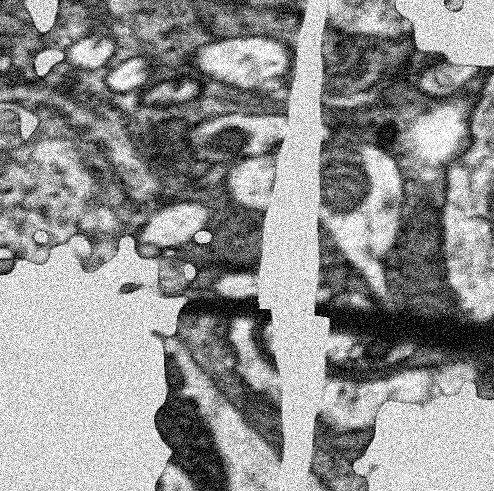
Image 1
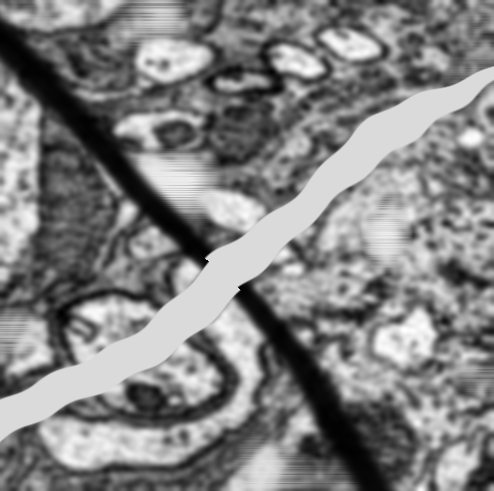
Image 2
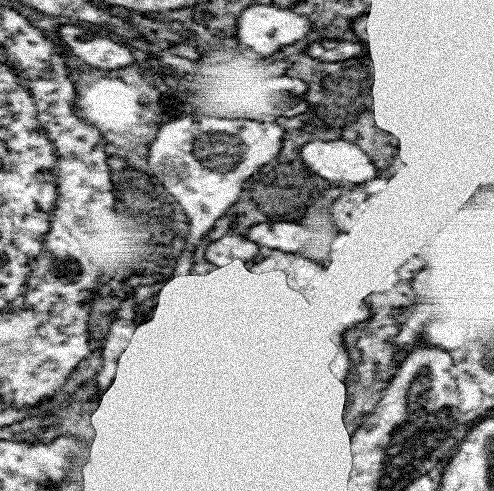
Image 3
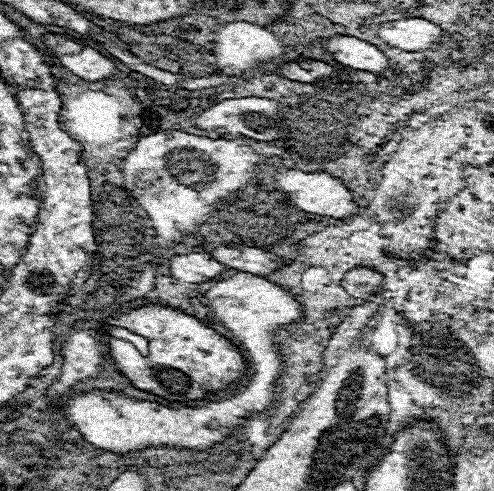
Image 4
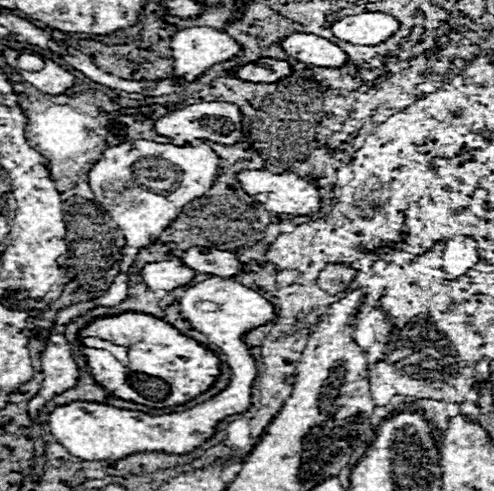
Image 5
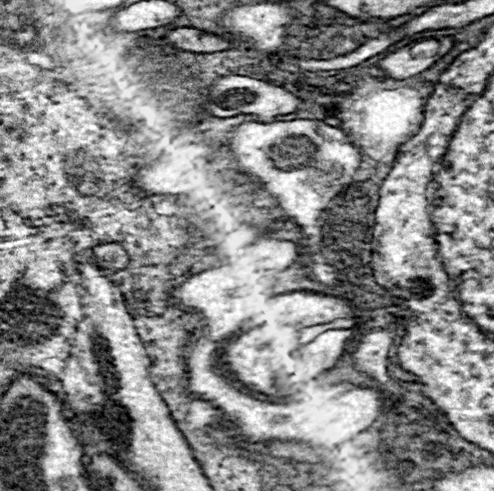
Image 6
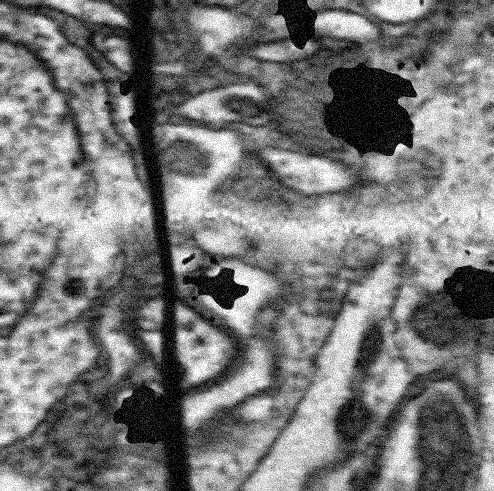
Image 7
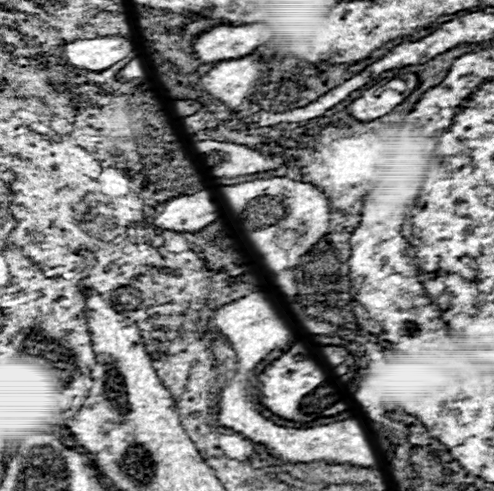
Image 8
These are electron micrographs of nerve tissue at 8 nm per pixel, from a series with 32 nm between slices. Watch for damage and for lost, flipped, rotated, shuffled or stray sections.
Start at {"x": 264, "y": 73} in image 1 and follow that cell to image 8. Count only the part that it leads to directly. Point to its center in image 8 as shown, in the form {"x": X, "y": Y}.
{"x": 234, "y": 81}

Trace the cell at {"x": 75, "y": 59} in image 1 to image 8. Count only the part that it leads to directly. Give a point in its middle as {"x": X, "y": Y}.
{"x": 94, "y": 54}

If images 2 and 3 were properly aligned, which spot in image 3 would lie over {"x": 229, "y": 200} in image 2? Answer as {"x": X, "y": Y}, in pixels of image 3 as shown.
{"x": 336, "y": 152}

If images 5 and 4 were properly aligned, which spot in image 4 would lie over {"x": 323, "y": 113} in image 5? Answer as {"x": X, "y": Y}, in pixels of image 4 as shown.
{"x": 357, "y": 115}

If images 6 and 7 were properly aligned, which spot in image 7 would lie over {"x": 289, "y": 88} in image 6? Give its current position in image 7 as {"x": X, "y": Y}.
{"x": 194, "y": 93}

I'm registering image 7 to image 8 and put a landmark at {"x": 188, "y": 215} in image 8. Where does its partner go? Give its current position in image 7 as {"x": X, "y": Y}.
{"x": 308, "y": 176}

